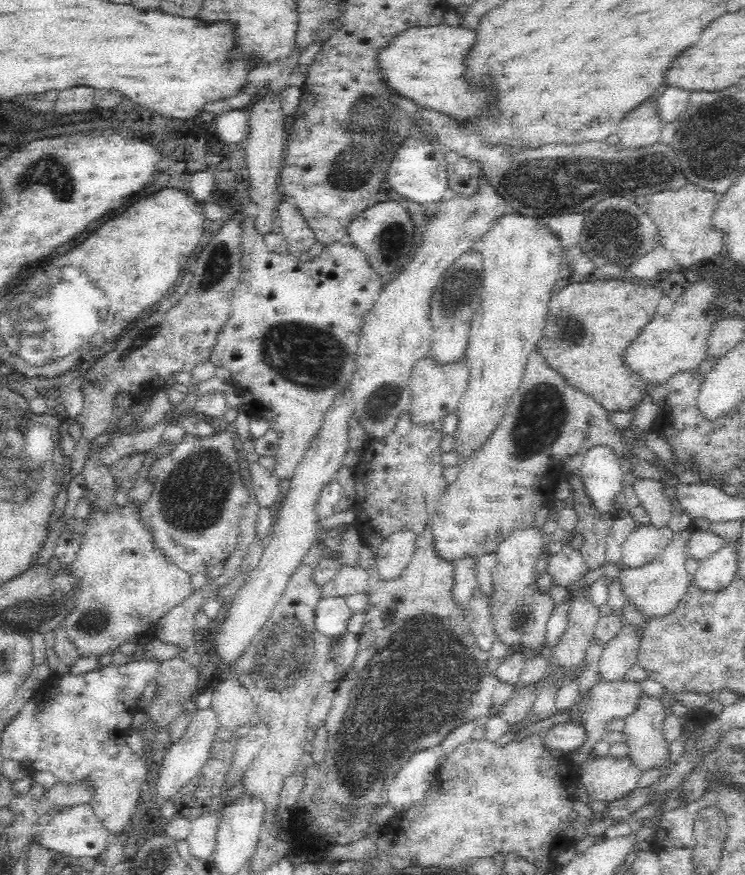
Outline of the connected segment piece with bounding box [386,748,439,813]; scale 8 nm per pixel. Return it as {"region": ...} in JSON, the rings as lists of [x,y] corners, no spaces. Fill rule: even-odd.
{"region":[[[426,749],[416,752],[398,769],[386,790],[388,802],[398,813],[425,798],[438,762],[437,749]]]}

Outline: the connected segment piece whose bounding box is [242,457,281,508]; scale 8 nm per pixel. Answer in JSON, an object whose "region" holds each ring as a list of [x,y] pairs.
{"region":[[[242,457],[245,470],[250,472],[250,480],[252,483],[252,494],[256,497],[255,501],[261,508],[269,508],[280,497],[278,488],[279,479],[258,462],[247,462]]]}

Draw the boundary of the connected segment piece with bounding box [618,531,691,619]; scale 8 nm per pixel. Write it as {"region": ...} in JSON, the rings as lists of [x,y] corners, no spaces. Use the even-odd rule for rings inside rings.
{"region":[[[688,531],[678,532],[674,540],[666,546],[666,550],[662,551],[650,564],[642,568],[622,569],[618,582],[622,587],[626,606],[631,604],[642,616],[649,616],[648,619],[657,619],[676,610],[691,582],[685,570],[684,557],[685,541],[688,536]]]}

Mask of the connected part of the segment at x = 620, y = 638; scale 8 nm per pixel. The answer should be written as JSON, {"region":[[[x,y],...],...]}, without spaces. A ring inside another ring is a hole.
{"region":[[[622,626],[617,636],[608,642],[600,652],[600,682],[611,683],[624,678],[628,668],[637,662],[638,638],[632,626]]]}

